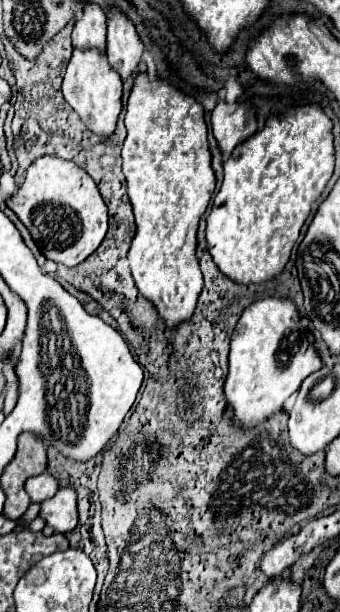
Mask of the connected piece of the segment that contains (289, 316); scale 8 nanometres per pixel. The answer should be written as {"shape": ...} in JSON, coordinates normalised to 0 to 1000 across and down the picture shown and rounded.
{"shape":[[[785,485],[738,495],[726,505],[715,505],[679,547],[662,649],[685,668],[691,691],[750,698],[791,678],[826,672],[832,658],[885,632],[885,626],[944,600],[950,590],[885,534],[862,489]]]}

